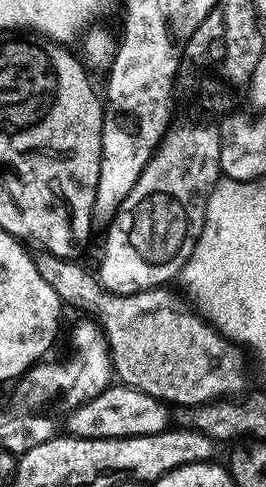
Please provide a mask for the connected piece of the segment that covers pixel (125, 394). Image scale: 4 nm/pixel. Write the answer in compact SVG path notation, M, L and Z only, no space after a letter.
M112 384L101 396L93 396L85 404L66 415L65 423L76 438L132 438L142 434L156 434L168 429L168 403L149 396L132 386Z

